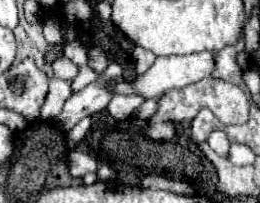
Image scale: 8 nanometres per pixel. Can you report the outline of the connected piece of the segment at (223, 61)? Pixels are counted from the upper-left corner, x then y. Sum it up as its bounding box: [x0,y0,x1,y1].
[212,37,244,83]

